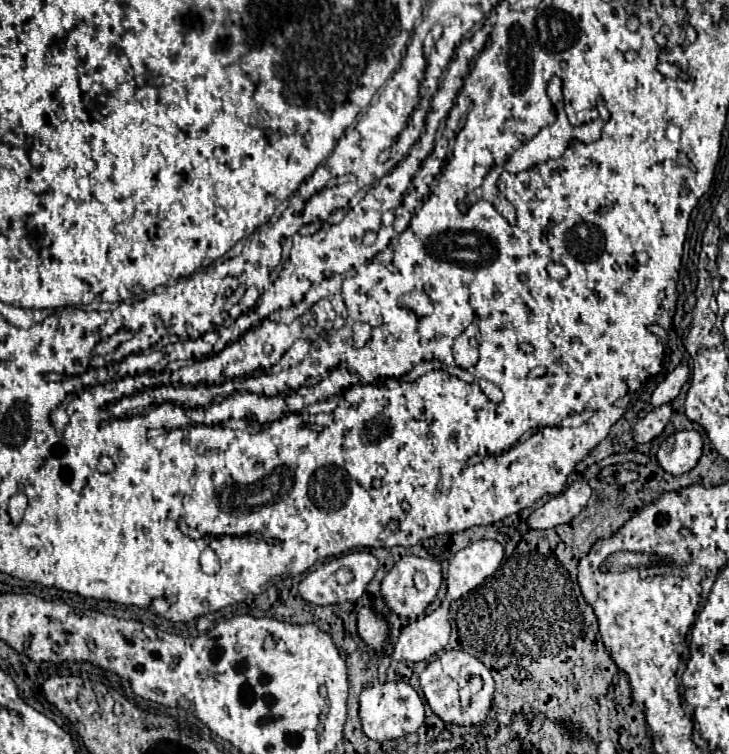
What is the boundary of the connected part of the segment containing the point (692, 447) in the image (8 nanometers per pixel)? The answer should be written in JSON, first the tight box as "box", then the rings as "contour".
{"box":[656,430,702,476],"contour":[[[680,430],[674,432],[672,438],[672,446],[668,446],[668,442],[660,444],[656,458],[668,474],[680,476],[696,466],[702,454],[702,436],[698,430]]]}

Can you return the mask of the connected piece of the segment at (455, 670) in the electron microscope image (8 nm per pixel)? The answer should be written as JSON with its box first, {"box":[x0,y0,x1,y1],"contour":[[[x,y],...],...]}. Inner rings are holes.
{"box":[420,650,494,726],"contour":[[[448,650],[442,652],[438,658],[434,658],[426,670],[420,674],[420,686],[422,692],[432,708],[432,712],[450,724],[458,724],[458,726],[478,726],[486,722],[486,716],[490,712],[492,700],[494,700],[494,680],[490,676],[490,670],[484,668],[482,662],[478,662],[474,656],[460,652],[460,650]],[[470,680],[482,680],[480,690],[470,698],[470,706],[464,710],[460,706],[460,690],[464,686],[470,684]]]}

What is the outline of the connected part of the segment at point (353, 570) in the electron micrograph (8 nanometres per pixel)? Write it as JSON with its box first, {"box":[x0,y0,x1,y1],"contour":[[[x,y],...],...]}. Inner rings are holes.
{"box":[298,552,378,606],"contour":[[[350,552],[346,556],[334,558],[332,562],[320,564],[314,572],[310,572],[298,586],[298,594],[304,602],[310,604],[320,604],[320,606],[330,606],[330,604],[344,604],[344,602],[356,602],[368,582],[374,578],[378,570],[378,560],[370,552]]]}

